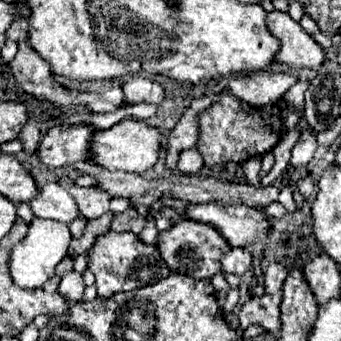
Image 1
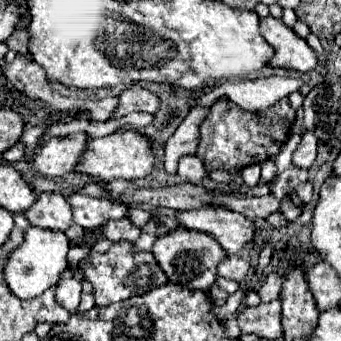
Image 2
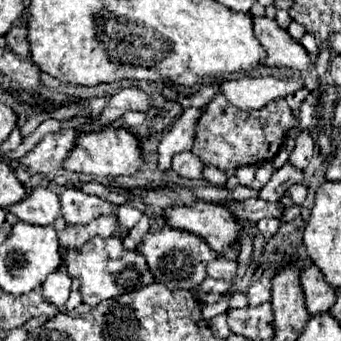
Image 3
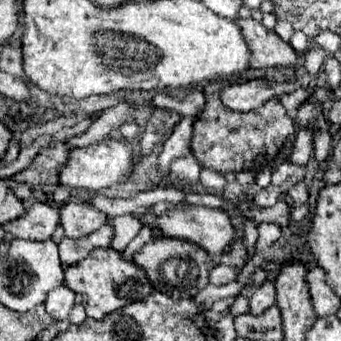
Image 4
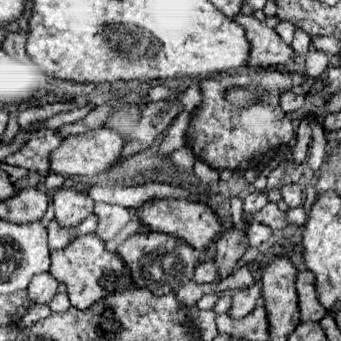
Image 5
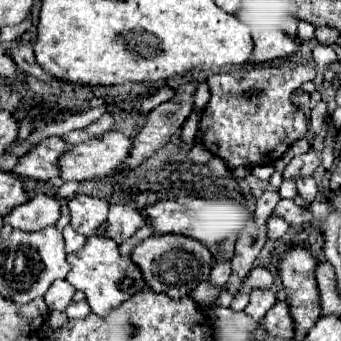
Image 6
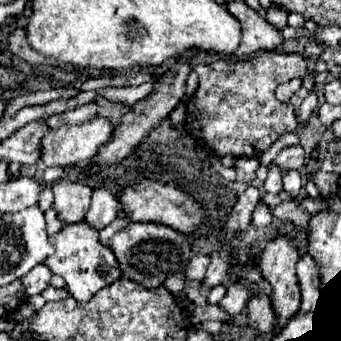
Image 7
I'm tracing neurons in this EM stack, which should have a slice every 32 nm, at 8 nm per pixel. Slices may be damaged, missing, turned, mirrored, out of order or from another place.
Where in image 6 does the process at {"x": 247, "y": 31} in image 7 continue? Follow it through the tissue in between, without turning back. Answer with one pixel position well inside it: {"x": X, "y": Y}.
{"x": 270, "y": 44}

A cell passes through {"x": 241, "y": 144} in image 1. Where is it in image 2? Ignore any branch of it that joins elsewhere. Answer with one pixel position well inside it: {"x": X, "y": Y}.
{"x": 231, "y": 139}

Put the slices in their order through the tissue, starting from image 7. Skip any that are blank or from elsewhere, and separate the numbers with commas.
7, 6, 5, 4, 3, 2, 1

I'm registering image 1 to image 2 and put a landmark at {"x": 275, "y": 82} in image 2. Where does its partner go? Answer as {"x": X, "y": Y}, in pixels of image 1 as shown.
{"x": 277, "y": 75}

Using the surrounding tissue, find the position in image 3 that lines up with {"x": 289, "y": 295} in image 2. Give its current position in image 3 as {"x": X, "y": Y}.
{"x": 279, "y": 297}

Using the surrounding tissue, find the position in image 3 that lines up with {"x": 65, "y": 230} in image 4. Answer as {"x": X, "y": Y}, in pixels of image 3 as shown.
{"x": 63, "y": 217}

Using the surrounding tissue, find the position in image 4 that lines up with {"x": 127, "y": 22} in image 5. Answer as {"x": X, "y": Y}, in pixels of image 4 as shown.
{"x": 122, "y": 32}

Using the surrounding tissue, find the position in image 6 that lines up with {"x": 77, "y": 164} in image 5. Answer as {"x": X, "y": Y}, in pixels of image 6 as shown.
{"x": 90, "y": 168}

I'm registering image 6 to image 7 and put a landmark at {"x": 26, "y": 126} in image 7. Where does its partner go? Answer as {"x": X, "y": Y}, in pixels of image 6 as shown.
{"x": 39, "y": 144}

